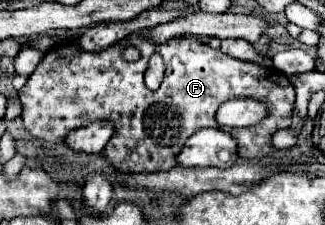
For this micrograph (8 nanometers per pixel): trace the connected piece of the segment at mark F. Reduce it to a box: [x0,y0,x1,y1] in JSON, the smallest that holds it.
[18,32,294,172]

